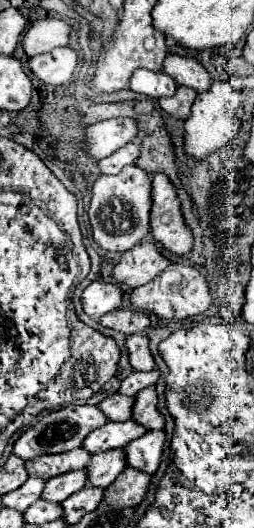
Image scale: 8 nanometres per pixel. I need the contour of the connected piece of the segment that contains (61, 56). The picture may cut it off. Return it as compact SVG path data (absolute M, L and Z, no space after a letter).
M67 46L55 48L41 56L33 56L27 62L29 72L37 76L41 82L51 86L65 84L73 76L73 70L77 66L79 66L79 54Z

